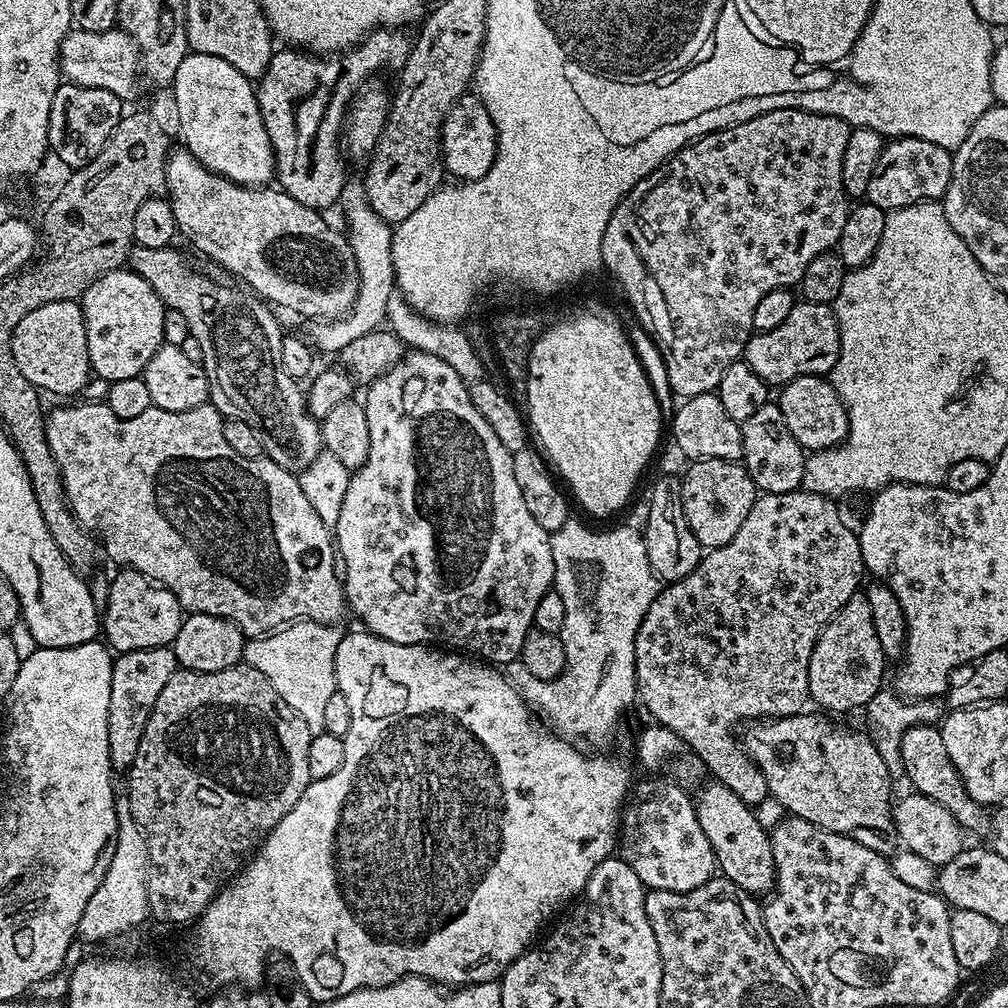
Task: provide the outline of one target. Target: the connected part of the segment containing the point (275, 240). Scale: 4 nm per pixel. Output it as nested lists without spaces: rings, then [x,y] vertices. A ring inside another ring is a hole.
[[[184,146],[173,147],[169,151],[164,182],[167,199],[172,201],[179,235],[189,236],[196,243],[198,251],[205,252],[214,263],[221,264],[226,271],[233,272],[238,279],[245,280],[240,282],[247,285],[257,297],[263,298],[277,309],[289,308],[300,316],[323,318],[325,321],[347,317],[359,292],[358,262],[355,260],[354,250],[351,249],[351,242],[348,241],[347,235],[341,229],[339,232],[338,228],[329,223],[317,209],[302,206],[302,202],[290,198],[290,194],[279,187],[236,184],[230,178],[219,176],[216,172],[210,171],[205,164],[198,162],[198,158],[194,158],[192,151]],[[306,218],[317,218],[312,222],[312,226],[326,226],[324,240],[312,238],[314,248],[316,246],[320,248],[320,242],[322,242],[332,246],[330,250],[294,250],[292,246],[288,246],[288,250],[268,250],[280,242],[298,244],[300,234],[296,234],[296,230],[302,230],[300,226],[310,226],[310,224],[304,224]],[[290,250],[302,252],[304,256],[310,256],[310,258],[306,262],[298,262],[296,258],[294,262],[294,258],[290,258]]]

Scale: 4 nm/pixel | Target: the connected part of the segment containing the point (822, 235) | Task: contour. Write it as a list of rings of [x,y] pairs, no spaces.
[[[803,107],[770,110],[768,113],[750,118],[749,121],[730,125],[729,128],[719,129],[685,144],[680,151],[673,152],[660,167],[655,168],[628,191],[632,195],[632,204],[635,204],[629,236],[642,258],[644,268],[658,273],[657,280],[660,280],[670,306],[667,316],[652,314],[655,329],[651,335],[662,346],[660,350],[664,355],[662,368],[672,368],[672,381],[667,383],[667,387],[671,391],[676,391],[680,398],[716,392],[722,382],[722,374],[726,374],[726,370],[734,361],[743,357],[748,338],[754,332],[752,327],[754,306],[758,306],[758,301],[775,288],[799,285],[811,260],[837,247],[839,235],[842,234],[850,209],[850,197],[842,182],[842,154],[846,154],[846,142],[851,133],[852,128],[846,121],[840,117],[828,116],[826,113],[805,111]]]

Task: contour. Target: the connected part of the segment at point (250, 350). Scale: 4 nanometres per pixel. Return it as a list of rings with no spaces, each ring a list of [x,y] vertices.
[[[176,246],[166,248],[133,247],[130,253],[131,271],[137,272],[158,294],[158,298],[168,308],[178,310],[186,318],[188,334],[198,338],[202,346],[203,366],[212,383],[212,391],[219,407],[233,420],[245,420],[260,429],[264,437],[264,451],[267,459],[273,460],[290,473],[299,474],[308,464],[314,463],[322,451],[320,420],[311,415],[301,385],[282,366],[282,338],[285,333],[276,321],[277,313],[263,299],[257,298],[243,287],[231,288],[211,280],[204,272],[191,268],[184,261]]]

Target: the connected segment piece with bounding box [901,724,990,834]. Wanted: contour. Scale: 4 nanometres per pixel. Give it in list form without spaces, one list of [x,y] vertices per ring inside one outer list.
[[[916,724],[906,729],[901,736],[901,758],[907,783],[912,783],[911,787],[926,798],[946,806],[965,833],[989,831],[989,809],[976,802],[966,790],[954,762],[950,762],[950,754],[946,754],[946,742],[942,742],[942,734],[936,724]]]

